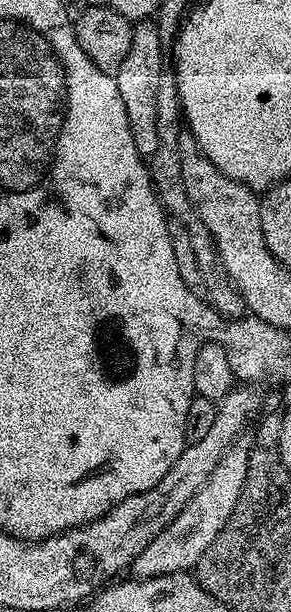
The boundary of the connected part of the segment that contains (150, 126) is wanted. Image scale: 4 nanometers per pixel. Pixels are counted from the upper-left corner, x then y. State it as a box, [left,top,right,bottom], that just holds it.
[114,22,164,157]

